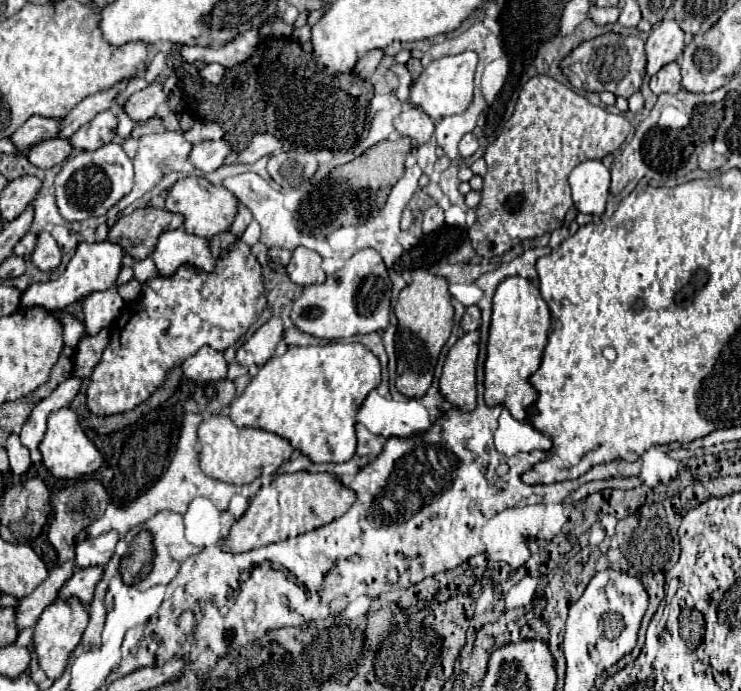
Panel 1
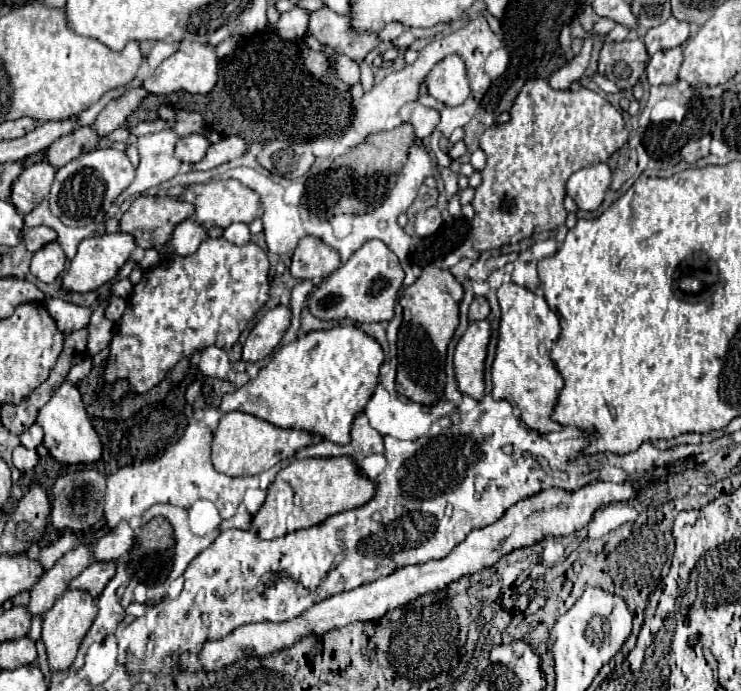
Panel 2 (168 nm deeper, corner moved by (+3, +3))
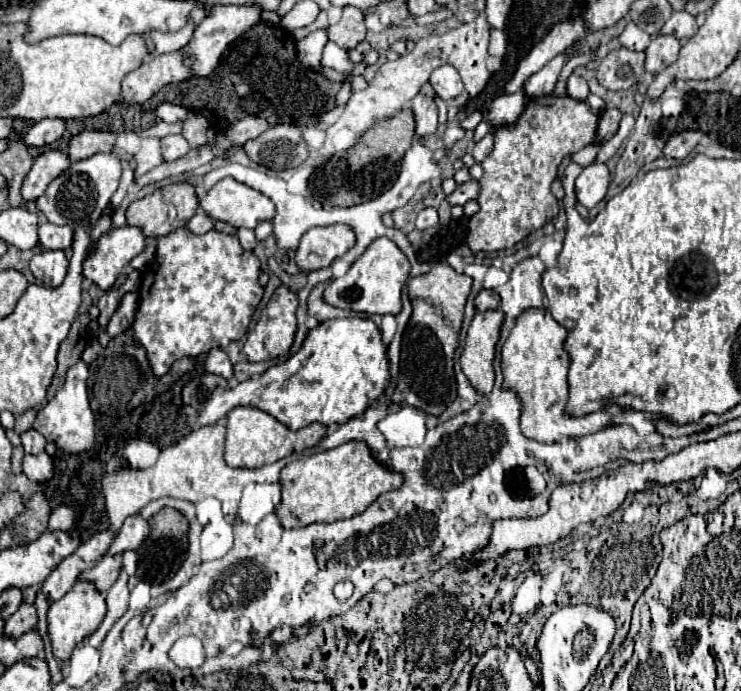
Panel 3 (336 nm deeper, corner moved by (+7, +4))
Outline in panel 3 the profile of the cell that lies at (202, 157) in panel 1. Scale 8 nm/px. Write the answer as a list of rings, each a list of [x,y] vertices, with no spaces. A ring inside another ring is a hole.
[[[168,135],[160,141],[160,145],[162,145],[164,161],[176,161],[190,151],[190,145],[182,135]]]

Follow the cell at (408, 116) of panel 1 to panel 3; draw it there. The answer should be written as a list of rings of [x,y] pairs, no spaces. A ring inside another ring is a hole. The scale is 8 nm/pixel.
[[[416,95],[412,99],[412,109],[416,117],[416,133],[418,135],[432,135],[438,129],[438,109],[432,97]]]

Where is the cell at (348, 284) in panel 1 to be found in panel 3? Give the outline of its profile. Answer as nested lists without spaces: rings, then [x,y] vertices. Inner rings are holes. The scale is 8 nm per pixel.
[[[386,237],[376,239],[366,253],[348,269],[348,273],[340,279],[332,279],[324,291],[326,303],[342,309],[362,311],[362,313],[378,313],[378,315],[398,315],[402,311],[402,287],[406,285],[410,275],[410,261],[398,245]]]

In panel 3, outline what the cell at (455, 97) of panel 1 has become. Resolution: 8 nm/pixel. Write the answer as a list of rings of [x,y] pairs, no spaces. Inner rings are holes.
[[[450,65],[434,69],[432,75],[430,75],[430,83],[432,83],[436,95],[440,99],[444,99],[444,101],[454,99],[464,91],[464,83],[462,83],[458,71],[454,67],[450,67]]]

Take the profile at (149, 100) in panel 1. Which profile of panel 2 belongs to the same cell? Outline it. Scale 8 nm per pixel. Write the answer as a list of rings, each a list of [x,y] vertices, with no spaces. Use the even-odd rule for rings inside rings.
[[[190,44],[190,46],[182,46],[174,56],[166,58],[156,70],[154,74],[144,80],[144,88],[148,94],[156,94],[156,96],[168,96],[176,90],[186,90],[190,94],[208,94],[214,84],[218,80],[218,60],[216,60],[216,52],[214,46],[210,44]]]

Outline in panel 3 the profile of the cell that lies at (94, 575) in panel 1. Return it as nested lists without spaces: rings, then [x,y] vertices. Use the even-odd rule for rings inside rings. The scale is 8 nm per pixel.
[[[104,555],[100,559],[100,563],[92,569],[84,571],[80,575],[80,579],[96,583],[96,589],[100,593],[106,593],[114,585],[114,579],[118,579],[120,569],[122,569],[122,555]]]

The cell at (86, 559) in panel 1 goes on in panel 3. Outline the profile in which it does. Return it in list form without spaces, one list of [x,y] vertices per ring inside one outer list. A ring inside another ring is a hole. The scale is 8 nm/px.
[[[132,515],[124,521],[122,529],[118,531],[114,543],[110,545],[108,553],[110,555],[118,555],[124,553],[128,549],[138,549],[142,545],[142,541],[148,537],[150,533],[150,525],[146,519],[142,519],[140,515]]]

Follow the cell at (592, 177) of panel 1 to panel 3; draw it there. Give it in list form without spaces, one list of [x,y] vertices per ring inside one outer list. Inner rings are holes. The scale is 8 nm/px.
[[[592,163],[584,167],[584,171],[576,177],[576,197],[578,203],[592,209],[596,207],[608,191],[610,185],[610,173],[604,163]]]

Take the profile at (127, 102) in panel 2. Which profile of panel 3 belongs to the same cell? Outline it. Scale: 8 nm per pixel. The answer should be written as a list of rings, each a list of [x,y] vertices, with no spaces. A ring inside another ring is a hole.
[[[182,49],[166,55],[154,55],[150,63],[134,69],[122,83],[122,101],[144,103],[164,85],[190,79],[192,69],[184,65],[184,57],[186,53]]]

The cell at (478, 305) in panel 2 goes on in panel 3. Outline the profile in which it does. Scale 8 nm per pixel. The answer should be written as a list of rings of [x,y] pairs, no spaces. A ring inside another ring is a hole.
[[[482,289],[476,297],[476,309],[478,311],[488,311],[488,309],[498,309],[498,293],[490,291],[490,289]]]

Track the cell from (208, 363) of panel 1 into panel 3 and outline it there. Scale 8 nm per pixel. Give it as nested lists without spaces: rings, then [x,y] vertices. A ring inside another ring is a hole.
[[[212,349],[208,353],[208,359],[206,359],[206,371],[208,373],[214,373],[214,375],[220,375],[224,379],[230,379],[234,375],[232,371],[232,363],[226,355],[224,349]]]

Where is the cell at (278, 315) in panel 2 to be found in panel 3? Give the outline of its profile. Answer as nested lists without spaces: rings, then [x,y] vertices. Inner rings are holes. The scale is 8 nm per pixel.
[[[280,285],[270,303],[266,305],[266,309],[260,315],[260,321],[256,323],[254,331],[248,335],[246,343],[244,343],[244,355],[248,357],[248,361],[268,361],[268,359],[276,359],[282,357],[290,351],[294,335],[296,335],[296,309],[298,309],[298,295],[294,291],[290,291],[286,285]]]

